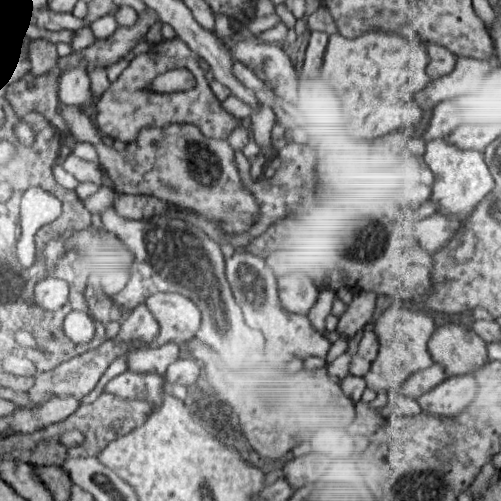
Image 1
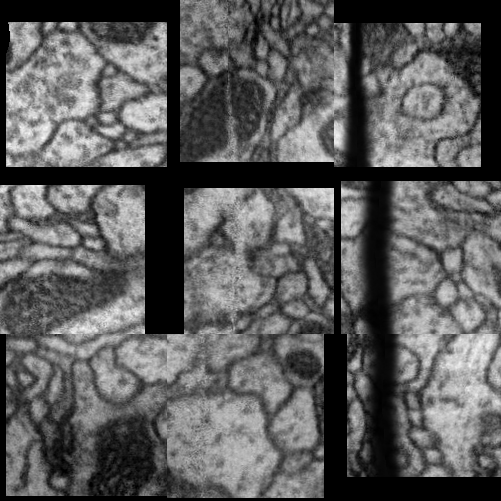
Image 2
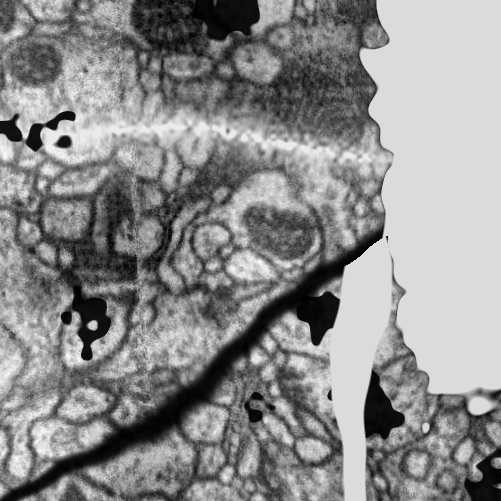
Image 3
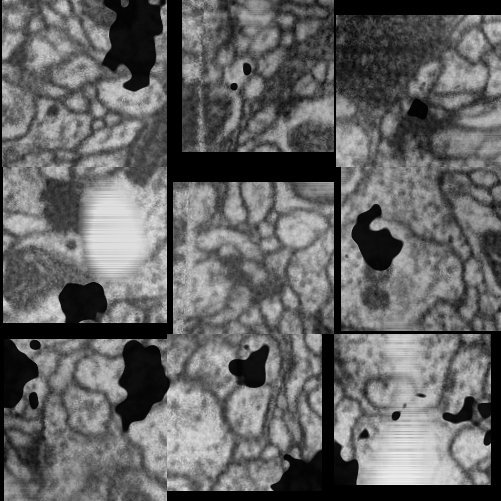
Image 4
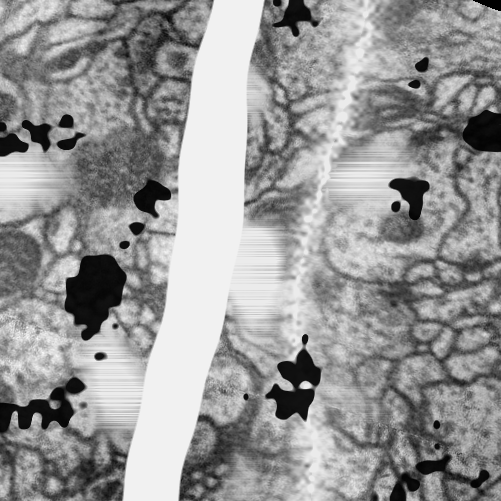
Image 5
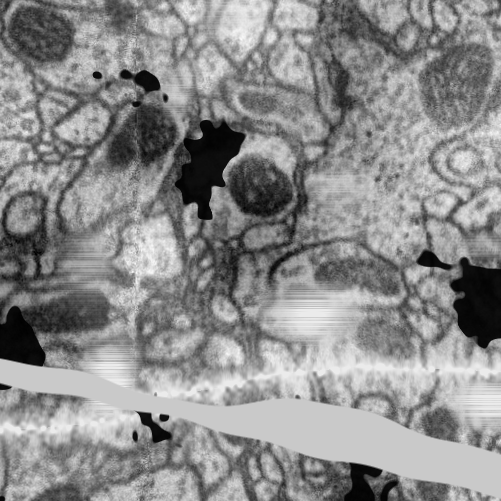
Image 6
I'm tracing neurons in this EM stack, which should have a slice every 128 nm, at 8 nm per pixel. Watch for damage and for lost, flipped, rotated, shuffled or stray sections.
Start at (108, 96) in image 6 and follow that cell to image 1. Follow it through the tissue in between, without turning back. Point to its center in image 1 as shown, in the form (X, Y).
(367, 346)

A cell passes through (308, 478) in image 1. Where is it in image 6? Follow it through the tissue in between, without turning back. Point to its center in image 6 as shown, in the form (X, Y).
(291, 14)

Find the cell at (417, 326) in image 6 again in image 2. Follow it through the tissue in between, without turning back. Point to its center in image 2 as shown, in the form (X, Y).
(469, 313)

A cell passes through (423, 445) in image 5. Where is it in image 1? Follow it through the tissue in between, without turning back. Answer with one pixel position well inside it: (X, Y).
(468, 74)

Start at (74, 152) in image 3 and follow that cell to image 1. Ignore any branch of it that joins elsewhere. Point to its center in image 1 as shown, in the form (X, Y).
(451, 396)

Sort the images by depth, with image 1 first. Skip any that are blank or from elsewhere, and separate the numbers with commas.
1, 5, 3, 4, 2, 6

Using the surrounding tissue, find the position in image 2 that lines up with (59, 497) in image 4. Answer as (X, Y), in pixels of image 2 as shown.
(96, 485)

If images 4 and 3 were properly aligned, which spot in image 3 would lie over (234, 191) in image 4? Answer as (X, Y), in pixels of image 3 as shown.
(180, 234)

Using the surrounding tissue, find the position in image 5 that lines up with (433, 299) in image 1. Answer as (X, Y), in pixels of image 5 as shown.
(242, 428)

